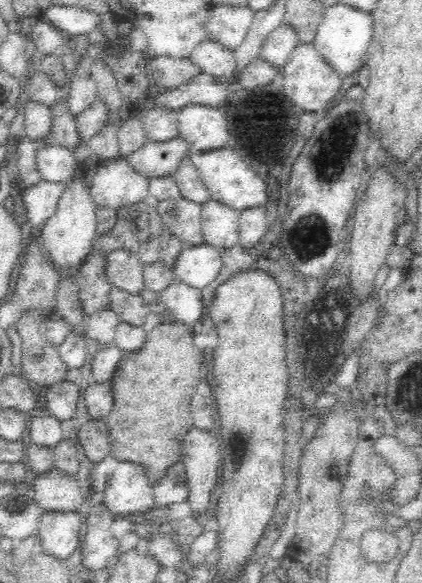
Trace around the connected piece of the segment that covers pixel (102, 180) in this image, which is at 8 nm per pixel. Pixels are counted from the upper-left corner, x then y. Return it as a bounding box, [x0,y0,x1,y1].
[86,158,150,212]

